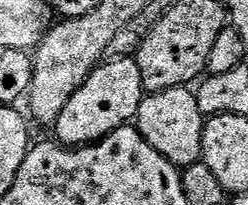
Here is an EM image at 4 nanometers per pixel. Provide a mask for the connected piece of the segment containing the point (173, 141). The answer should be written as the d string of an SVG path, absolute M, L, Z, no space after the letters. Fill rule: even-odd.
M188 87L172 88L162 92L150 92L142 100L135 117L135 127L163 158L167 158L178 170L201 163L203 130L207 117L199 110L196 95Z

